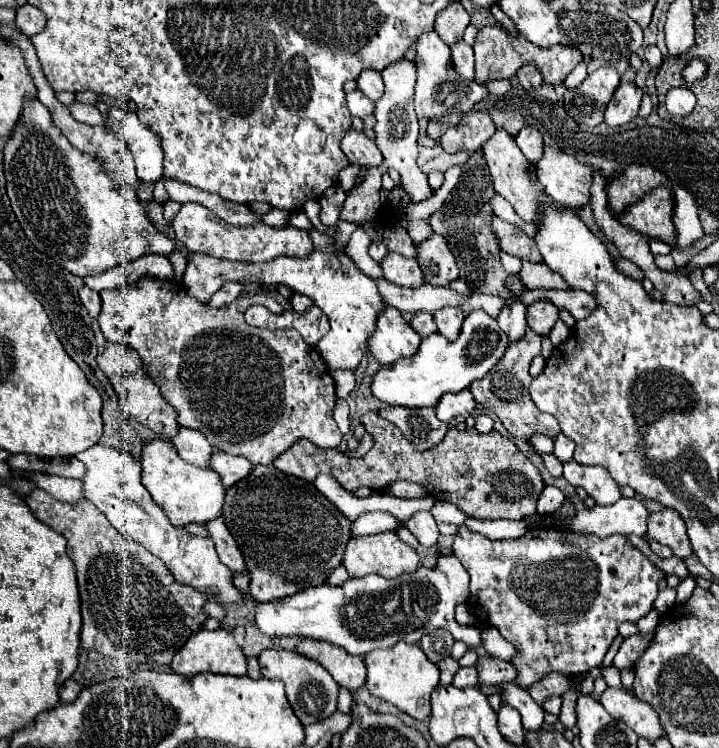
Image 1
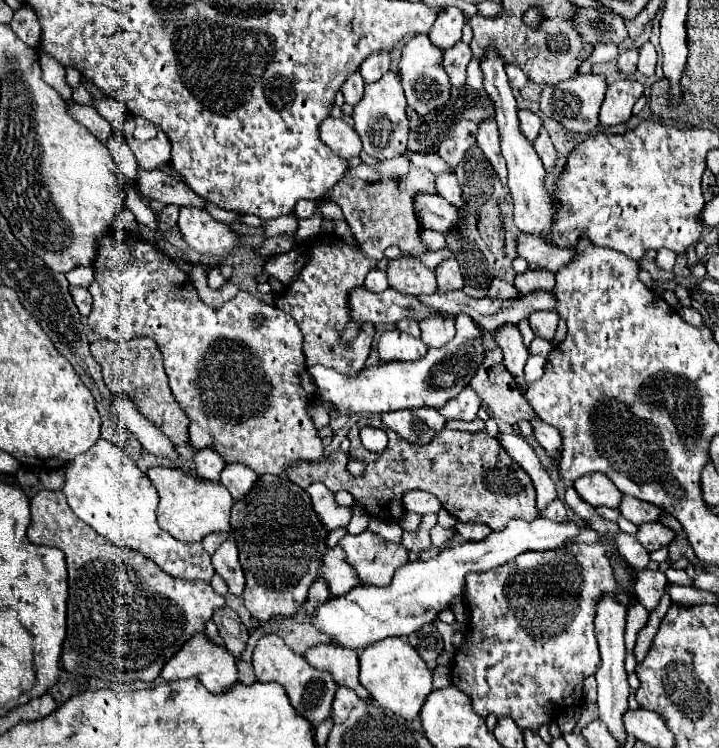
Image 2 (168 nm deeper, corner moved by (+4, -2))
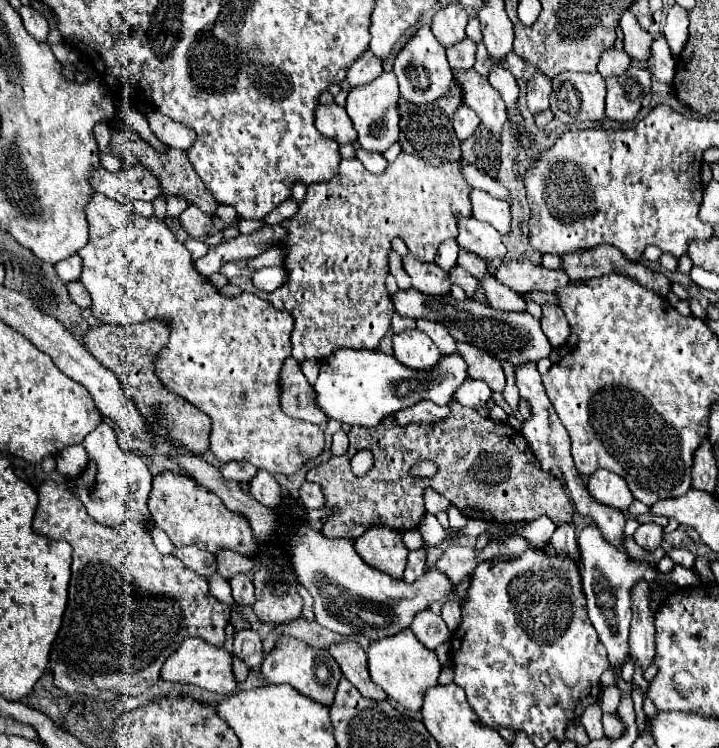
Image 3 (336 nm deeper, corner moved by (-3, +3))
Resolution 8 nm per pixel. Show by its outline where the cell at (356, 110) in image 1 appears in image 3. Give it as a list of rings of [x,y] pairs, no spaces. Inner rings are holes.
[[[367,51],[365,55],[361,55],[361,59],[357,59],[351,67],[349,67],[349,73],[347,73],[347,81],[351,87],[357,87],[357,85],[365,85],[369,83],[371,79],[375,79],[377,75],[383,73],[383,63],[379,59],[375,59],[371,55],[371,51]]]

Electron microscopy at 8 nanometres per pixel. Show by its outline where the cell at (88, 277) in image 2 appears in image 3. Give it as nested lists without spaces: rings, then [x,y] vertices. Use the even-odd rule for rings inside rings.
[[[73,255],[73,257],[57,263],[55,269],[57,269],[57,275],[61,275],[61,279],[63,279],[65,283],[77,281],[77,279],[81,277],[81,273],[83,273],[83,261],[81,261],[79,255]]]

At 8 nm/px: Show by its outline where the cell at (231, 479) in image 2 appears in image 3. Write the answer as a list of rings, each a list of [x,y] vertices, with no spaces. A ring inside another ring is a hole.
[[[257,469],[255,477],[249,481],[249,489],[251,495],[265,507],[275,507],[277,503],[281,503],[279,483],[265,469]]]

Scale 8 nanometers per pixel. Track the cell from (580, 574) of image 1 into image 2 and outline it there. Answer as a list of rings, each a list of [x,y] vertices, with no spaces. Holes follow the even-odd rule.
[[[564,544],[562,548],[554,548],[554,550],[546,550],[546,552],[524,552],[524,554],[520,554],[520,560],[508,562],[504,566],[498,566],[486,572],[470,572],[466,576],[466,586],[464,586],[464,592],[466,592],[464,602],[470,610],[470,622],[468,622],[468,630],[464,634],[464,642],[452,656],[452,684],[460,692],[470,696],[472,708],[478,716],[486,718],[488,714],[494,714],[496,718],[512,718],[520,730],[536,732],[542,724],[552,722],[552,712],[562,712],[566,708],[580,708],[584,704],[582,682],[590,674],[596,674],[596,670],[600,666],[598,642],[594,636],[594,608],[596,608],[596,600],[598,600],[600,592],[608,592],[608,590],[616,592],[616,596],[622,604],[626,604],[626,606],[632,604],[632,600],[616,584],[612,566],[606,556],[606,546],[602,546],[602,544]]]

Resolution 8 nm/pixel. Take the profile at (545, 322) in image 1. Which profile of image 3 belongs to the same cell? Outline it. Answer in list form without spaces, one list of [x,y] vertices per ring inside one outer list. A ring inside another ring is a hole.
[[[543,305],[541,327],[543,327],[543,333],[547,335],[547,339],[549,339],[549,343],[553,347],[565,345],[567,343],[567,337],[571,333],[567,319],[565,319],[563,311],[557,305]]]

